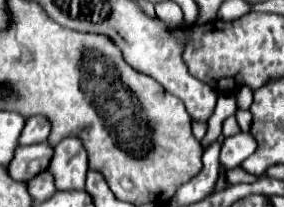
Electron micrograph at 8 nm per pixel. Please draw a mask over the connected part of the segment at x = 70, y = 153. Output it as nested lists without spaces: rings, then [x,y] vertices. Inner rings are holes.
[[[67,137],[55,147],[49,171],[55,171],[55,185],[59,191],[85,189],[87,151],[79,137]]]

